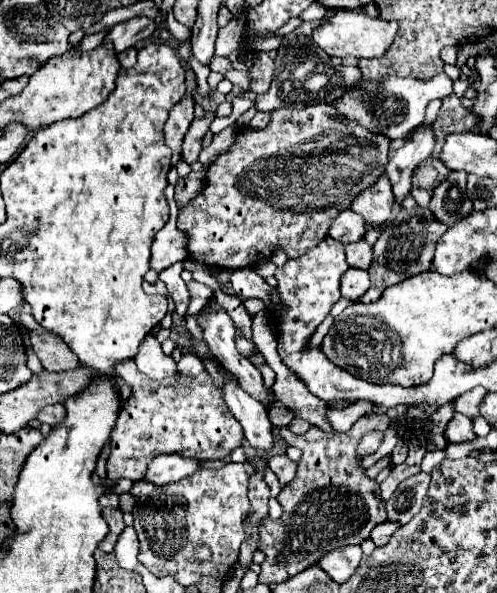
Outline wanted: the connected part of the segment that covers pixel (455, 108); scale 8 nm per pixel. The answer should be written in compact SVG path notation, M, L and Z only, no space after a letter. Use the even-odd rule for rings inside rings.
M455 93L443 97L441 101L443 101L443 105L439 109L437 121L433 123L433 135L435 135L433 155L439 153L439 149L445 143L447 135L451 135L451 133L469 133L471 129L481 125L481 117L477 117L469 109L465 109L461 99Z

